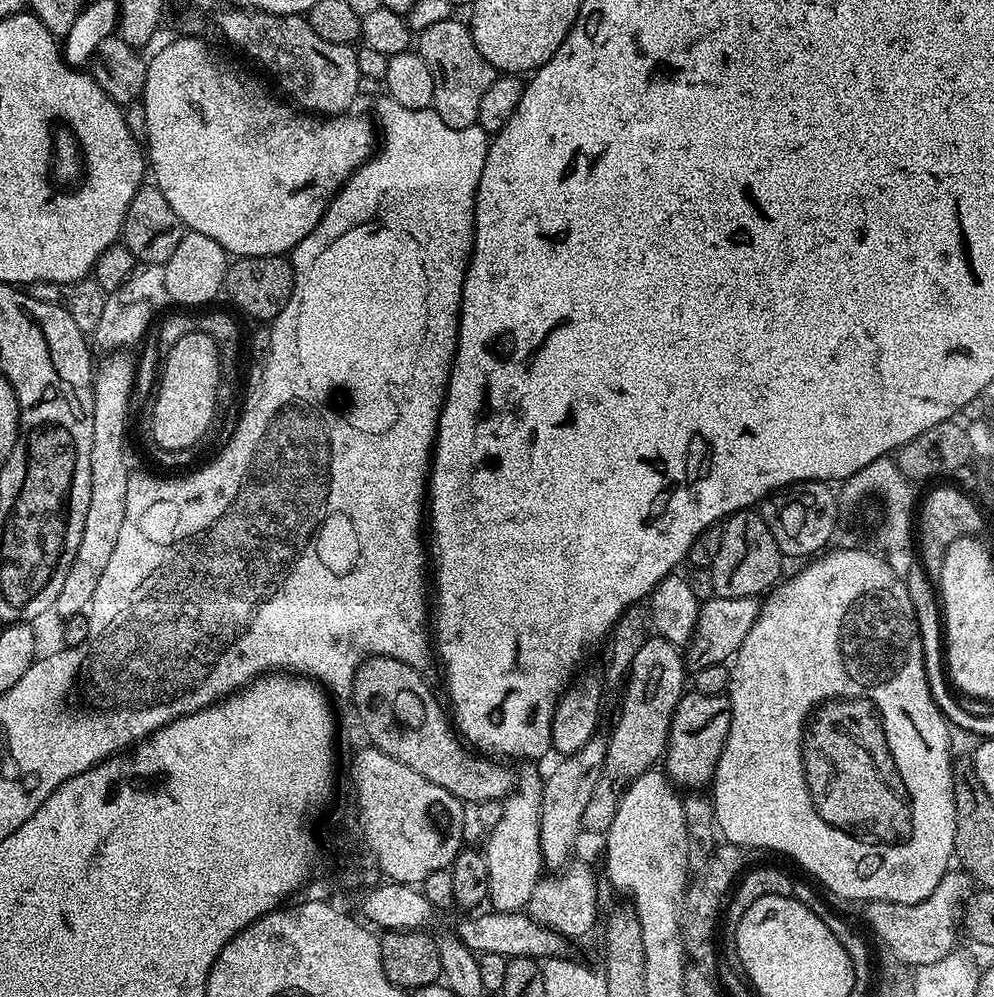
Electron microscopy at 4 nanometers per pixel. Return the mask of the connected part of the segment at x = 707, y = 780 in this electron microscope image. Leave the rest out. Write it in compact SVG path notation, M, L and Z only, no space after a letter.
M695 690L685 691L684 697L680 699L674 710L668 735L666 753L668 779L684 790L700 790L711 785L716 775L718 758L728 737L731 721L732 701L727 695L711 696Z

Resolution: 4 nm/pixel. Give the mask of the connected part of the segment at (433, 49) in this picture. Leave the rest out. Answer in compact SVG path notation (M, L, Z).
M459 18L446 22L438 22L435 26L426 26L426 30L418 33L418 51L422 62L430 66L430 75L434 78L434 98L432 108L451 128L468 128L476 123L478 106L482 102L482 94L490 82L497 78L497 71L478 54L478 46L474 46L471 27Z

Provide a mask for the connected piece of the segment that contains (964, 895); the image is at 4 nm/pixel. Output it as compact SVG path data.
M949 870L936 889L917 904L869 900L864 912L872 932L893 952L899 963L919 966L938 962L957 951L956 935L962 932L968 899L974 895L974 881L963 870Z

